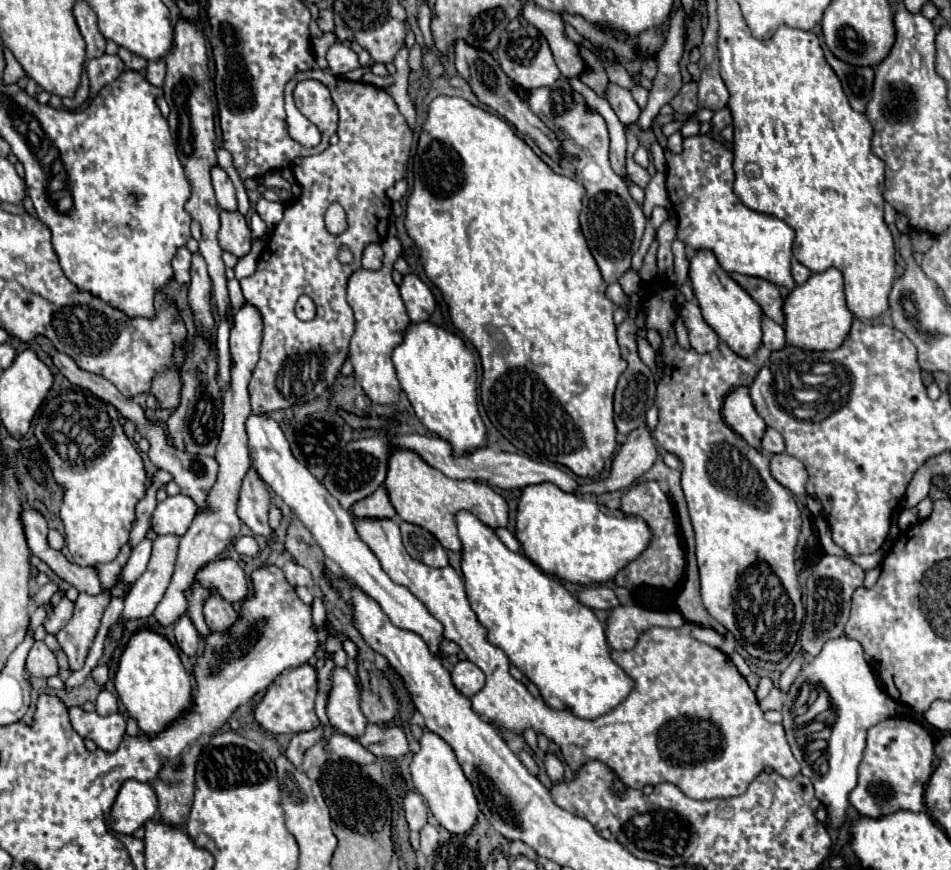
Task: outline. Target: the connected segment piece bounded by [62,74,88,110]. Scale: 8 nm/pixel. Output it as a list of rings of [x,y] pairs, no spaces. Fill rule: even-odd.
[[[84,74],[78,92],[76,92],[72,98],[64,98],[62,104],[64,104],[64,108],[68,108],[68,110],[78,110],[86,100],[88,100],[88,76]]]

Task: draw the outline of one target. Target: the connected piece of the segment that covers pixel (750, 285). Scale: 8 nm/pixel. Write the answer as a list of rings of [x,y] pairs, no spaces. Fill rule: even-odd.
[[[732,274],[730,276],[734,282],[738,282],[758,304],[760,308],[764,310],[764,314],[768,318],[772,318],[776,324],[784,326],[784,300],[778,292],[778,288],[768,282],[768,280],[762,280],[762,278],[752,278],[752,276],[742,276],[742,274]]]

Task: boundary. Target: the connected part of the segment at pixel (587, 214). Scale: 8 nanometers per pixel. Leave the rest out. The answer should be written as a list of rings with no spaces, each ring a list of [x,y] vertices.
[[[560,78],[554,86],[532,90],[528,106],[558,136],[558,152],[576,168],[576,176],[586,188],[580,210],[582,234],[588,242],[588,248],[592,248],[590,252],[602,272],[604,282],[612,284],[630,268],[630,260],[638,250],[646,228],[646,218],[642,214],[642,208],[638,208],[638,204],[630,196],[624,180],[610,166],[608,128],[604,126],[604,118],[588,110],[586,100],[576,94],[564,78]]]

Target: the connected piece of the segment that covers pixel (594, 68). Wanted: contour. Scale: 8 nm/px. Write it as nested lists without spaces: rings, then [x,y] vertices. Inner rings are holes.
[[[580,48],[580,54],[584,56],[586,64],[588,64],[588,72],[584,72],[584,76],[580,76],[580,80],[584,84],[588,84],[598,96],[604,96],[604,84],[608,84],[608,76],[604,72],[604,66],[600,64],[600,60],[586,48]]]

